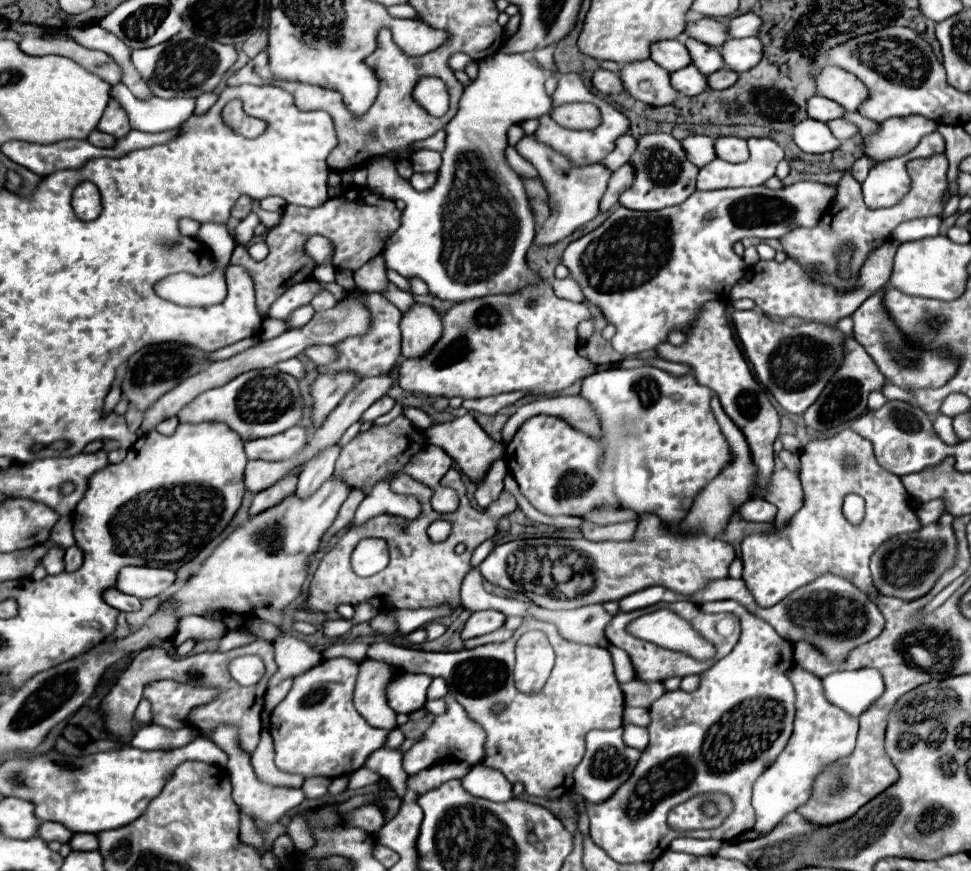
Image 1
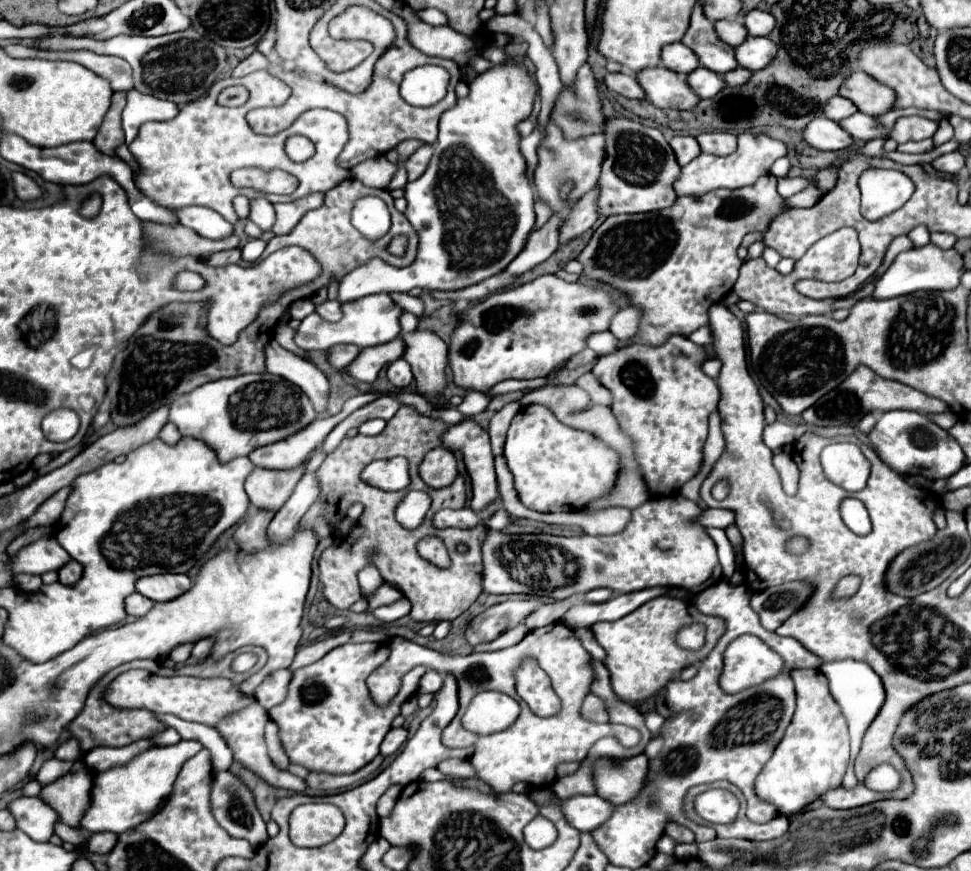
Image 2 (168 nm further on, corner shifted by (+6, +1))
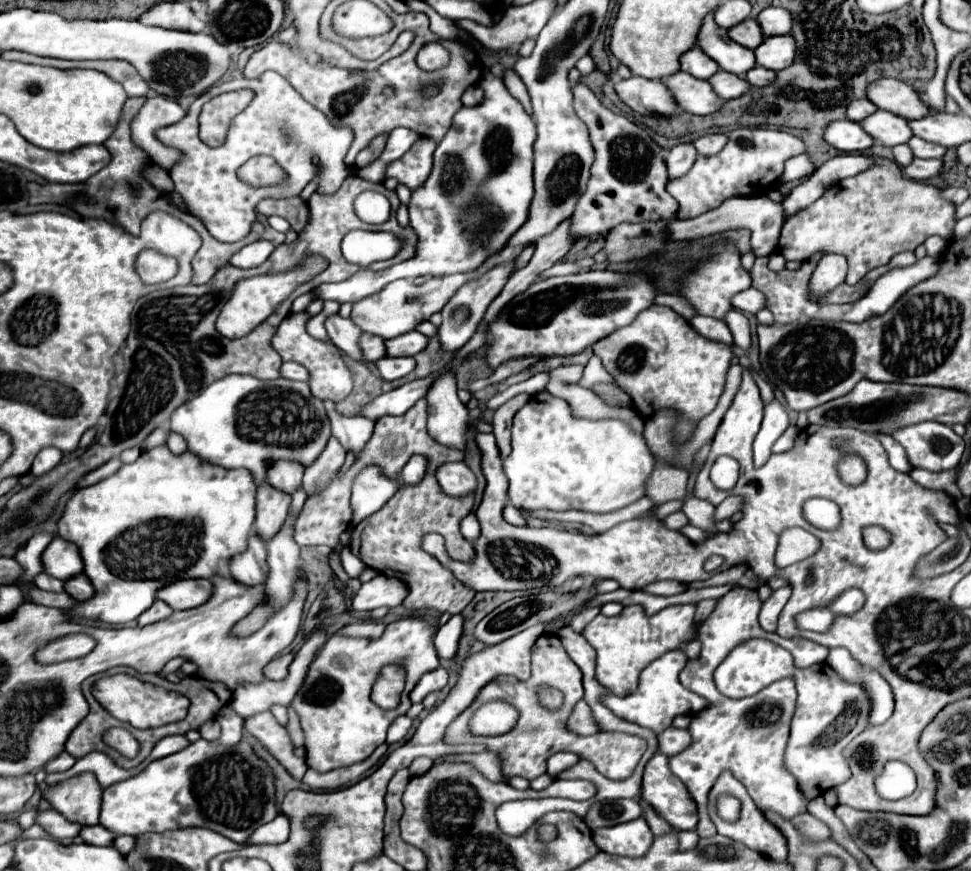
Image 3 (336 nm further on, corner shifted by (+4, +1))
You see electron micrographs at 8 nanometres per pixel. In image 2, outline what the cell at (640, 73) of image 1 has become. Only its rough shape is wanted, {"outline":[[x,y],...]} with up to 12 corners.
{"outline":[[662,65],[638,71],[646,101],[692,109],[684,75]]}

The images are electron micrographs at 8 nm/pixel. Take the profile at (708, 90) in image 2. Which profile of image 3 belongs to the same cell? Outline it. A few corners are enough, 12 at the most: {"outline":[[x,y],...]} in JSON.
{"outline":[[718,71],[710,77],[724,101],[738,99],[750,89],[744,77]]}

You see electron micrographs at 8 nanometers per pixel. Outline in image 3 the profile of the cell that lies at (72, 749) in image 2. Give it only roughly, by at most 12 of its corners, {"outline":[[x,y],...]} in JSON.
{"outline":[[64,751],[46,763],[46,773],[68,771],[76,759]]}

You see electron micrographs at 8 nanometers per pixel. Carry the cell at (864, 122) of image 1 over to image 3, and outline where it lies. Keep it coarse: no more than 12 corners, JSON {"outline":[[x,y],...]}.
{"outline":[[732,197],[698,219],[672,219],[666,239],[686,241],[736,227],[752,231],[756,257],[778,247],[782,205]]}

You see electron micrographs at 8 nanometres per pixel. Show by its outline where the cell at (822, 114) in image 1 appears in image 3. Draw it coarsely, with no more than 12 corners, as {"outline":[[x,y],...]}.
{"outline":[[856,99],[848,105],[846,117],[862,121],[876,111],[870,99]]}

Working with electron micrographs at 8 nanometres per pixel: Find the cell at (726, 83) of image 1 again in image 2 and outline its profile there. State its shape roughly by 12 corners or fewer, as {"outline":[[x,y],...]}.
{"outline":[[736,67],[724,73],[726,85],[744,85],[750,71]]}

